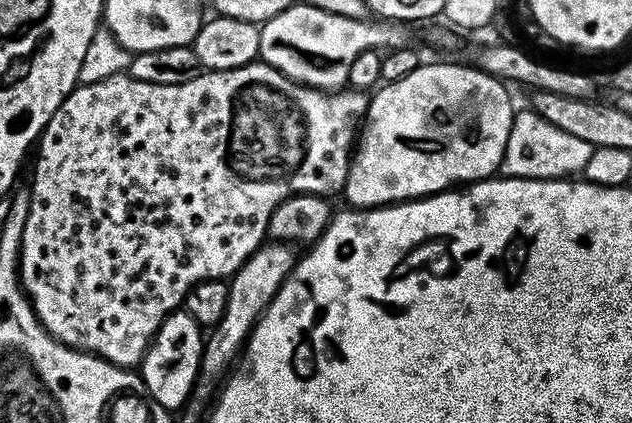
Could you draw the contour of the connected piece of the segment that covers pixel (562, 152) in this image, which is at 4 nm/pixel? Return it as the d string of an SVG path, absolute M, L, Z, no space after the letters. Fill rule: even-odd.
M518 112L513 118L513 130L509 136L509 145L505 148L501 169L506 176L560 180L582 172L593 150L593 146L583 139L576 139L573 135L551 127L551 123L547 123L536 113Z

